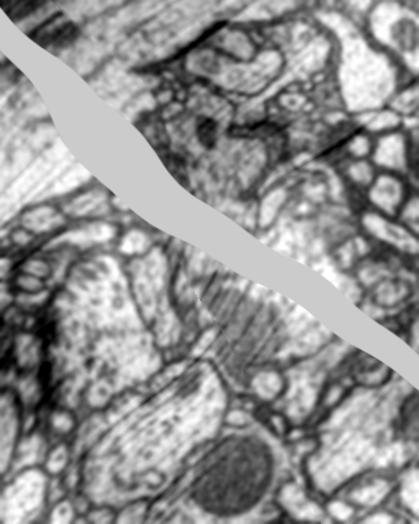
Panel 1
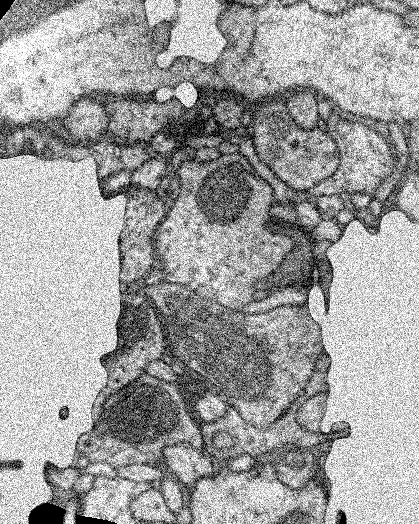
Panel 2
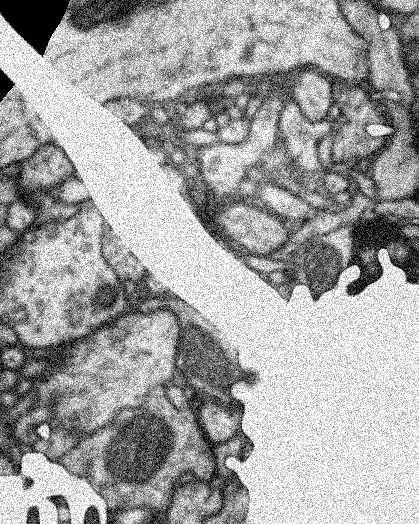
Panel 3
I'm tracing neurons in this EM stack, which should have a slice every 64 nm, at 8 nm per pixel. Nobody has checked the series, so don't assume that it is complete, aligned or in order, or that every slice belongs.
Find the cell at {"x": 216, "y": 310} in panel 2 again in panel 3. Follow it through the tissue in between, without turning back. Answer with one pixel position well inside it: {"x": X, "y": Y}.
{"x": 218, "y": 361}

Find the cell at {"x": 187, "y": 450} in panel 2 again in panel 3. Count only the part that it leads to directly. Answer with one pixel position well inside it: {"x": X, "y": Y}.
{"x": 192, "y": 503}

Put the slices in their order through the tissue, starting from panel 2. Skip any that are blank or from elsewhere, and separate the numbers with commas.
2, 1, 3

